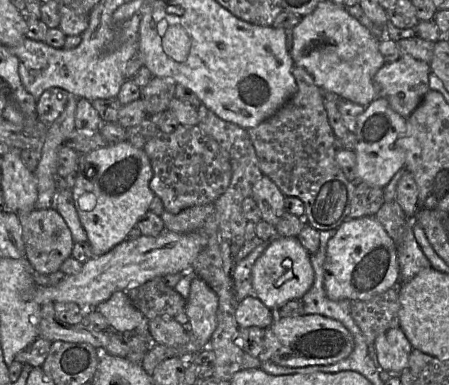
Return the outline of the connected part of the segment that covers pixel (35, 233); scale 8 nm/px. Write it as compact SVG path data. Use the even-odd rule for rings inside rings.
M52 208L34 209L17 213L22 228L25 257L36 274L48 275L60 269L62 263L71 256L73 237L61 215Z

